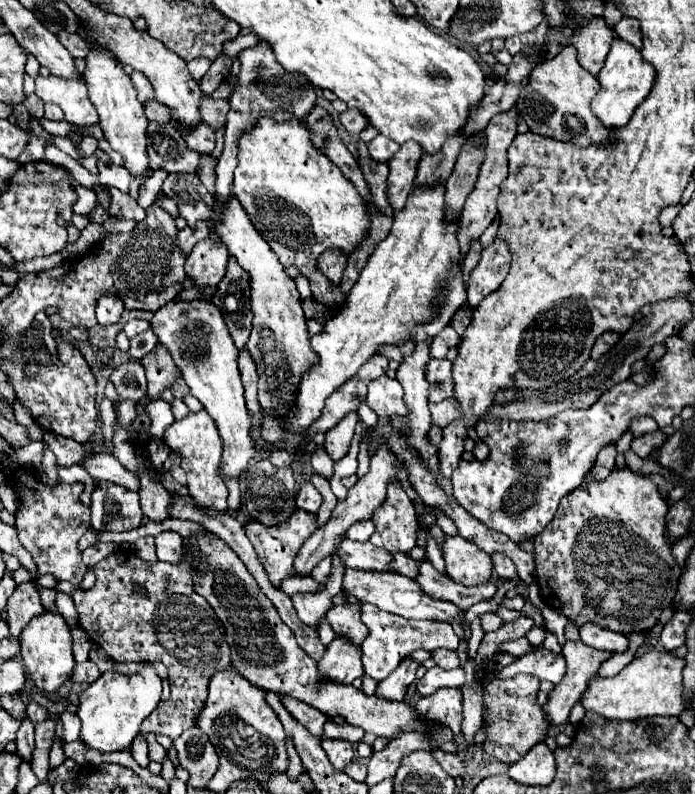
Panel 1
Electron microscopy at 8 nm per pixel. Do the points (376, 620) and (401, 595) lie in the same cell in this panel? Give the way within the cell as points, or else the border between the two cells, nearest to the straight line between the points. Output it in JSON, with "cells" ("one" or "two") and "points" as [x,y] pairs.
{"cells":"two","points":[[361,604],[369,603],[371,606],[379,607],[383,612],[396,614],[406,619],[433,619],[452,624]]}

